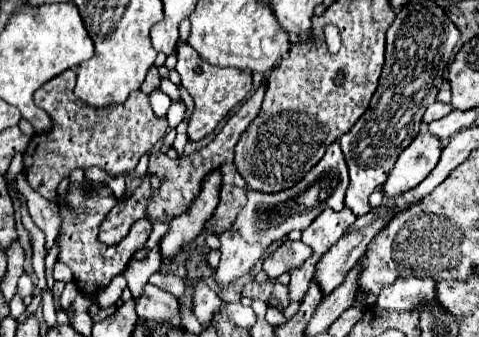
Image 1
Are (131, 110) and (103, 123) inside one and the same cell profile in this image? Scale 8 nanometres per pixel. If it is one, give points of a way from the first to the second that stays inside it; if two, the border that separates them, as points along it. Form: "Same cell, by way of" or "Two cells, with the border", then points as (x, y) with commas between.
Same cell, by way of (124, 126)

